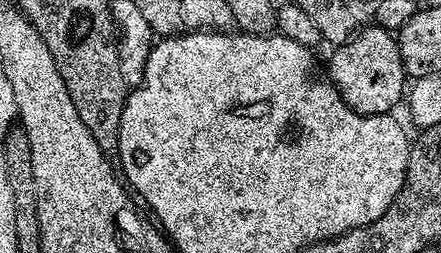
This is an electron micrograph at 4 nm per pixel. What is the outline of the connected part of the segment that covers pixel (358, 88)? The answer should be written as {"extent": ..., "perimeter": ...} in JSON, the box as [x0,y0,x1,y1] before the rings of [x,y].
{"extent":[325,24,405,114],"perimeter":[[[370,24],[359,29],[347,43],[334,47],[330,51],[331,59],[325,62],[325,70],[332,84],[339,90],[339,94],[345,100],[349,108],[353,108],[358,114],[391,114],[394,106],[404,101],[405,71],[401,60],[401,48],[398,37],[392,31]]]}

